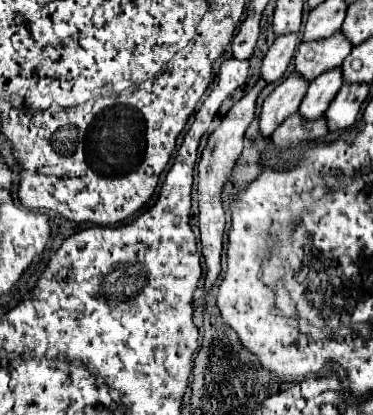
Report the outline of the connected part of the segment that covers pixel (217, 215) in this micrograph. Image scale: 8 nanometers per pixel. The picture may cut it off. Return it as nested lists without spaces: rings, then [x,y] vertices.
[[[258,80],[244,96],[238,100],[228,114],[222,118],[222,124],[208,136],[208,144],[202,150],[202,156],[198,160],[198,194],[200,194],[200,236],[202,236],[202,254],[206,258],[206,290],[212,288],[220,274],[220,254],[222,254],[222,236],[224,236],[224,224],[226,224],[226,214],[222,206],[222,188],[242,152],[242,140],[244,132],[250,126],[250,122],[256,116],[256,98],[264,90],[266,82]]]

